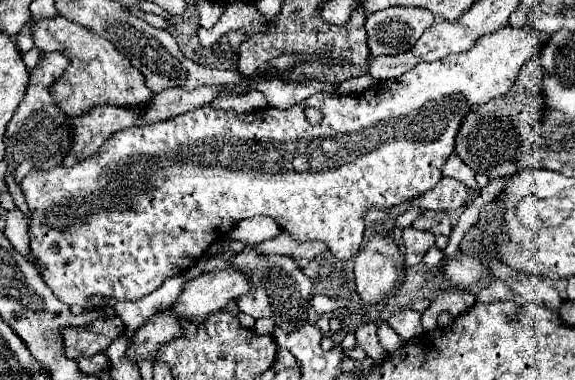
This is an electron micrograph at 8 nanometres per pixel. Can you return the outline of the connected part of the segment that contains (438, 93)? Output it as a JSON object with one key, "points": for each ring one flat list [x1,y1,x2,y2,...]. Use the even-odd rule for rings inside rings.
{"points":[[503,26,495,32,489,32,487,36,481,36,479,40,475,40,475,46,467,52,455,54,455,56,445,56,443,60,437,62,429,62,429,64,417,64,413,70,405,72,403,76,395,78,395,80,381,80,375,86,371,86,369,90,365,90,363,94,357,96,343,96,343,98,333,98,327,94,317,92,315,96,307,98,303,104,295,104,293,108,287,110,275,110,275,108,265,108,265,110,257,110,257,112,249,112,249,114,239,114,233,110,215,110,211,106,205,108,197,108,185,114,179,114,171,120,163,120,163,122,155,122,155,124,145,124,145,126,131,126,125,128,121,132,115,132,113,136,109,136,103,146,97,150,97,154,93,154,91,158,75,164,73,168,53,168,49,172,29,172,27,180,23,180,21,190,25,194,29,212,31,212,31,222,29,222,29,238,31,238,31,252,37,258,39,264,43,264,45,272,43,272,43,280,47,282,47,286,51,286,53,294,63,300,65,304,73,306,85,306,89,302,99,304,101,298,117,298,117,300,137,300,153,290,157,290,167,278,173,278,181,272,185,272,187,268,191,268,193,264,197,264,197,260,207,252,207,248,225,238,241,220,245,218,253,218,259,214,271,216,283,230,291,232,291,236,299,242,307,242,307,240,319,240,325,242,329,246,329,250,333,252,335,258,339,260,349,260,357,254,357,250,361,248,363,242,363,212,365,208,373,206,373,208,383,208,383,206,393,206,399,202,405,202,413,196,419,196,427,190,431,190,439,180,441,180,441,172,443,166,447,162,447,158,453,152,453,144,455,144,455,134,459,128,461,118,469,112,469,108,473,104,481,104,487,102,491,98,503,96,517,80,519,68,537,54,539,48,545,46,545,42,551,38,551,34,547,36,539,36,535,30,521,26,521,28,513,28,513,26],[305,108,317,108,323,112,323,122,319,126,311,126,305,118]]}

